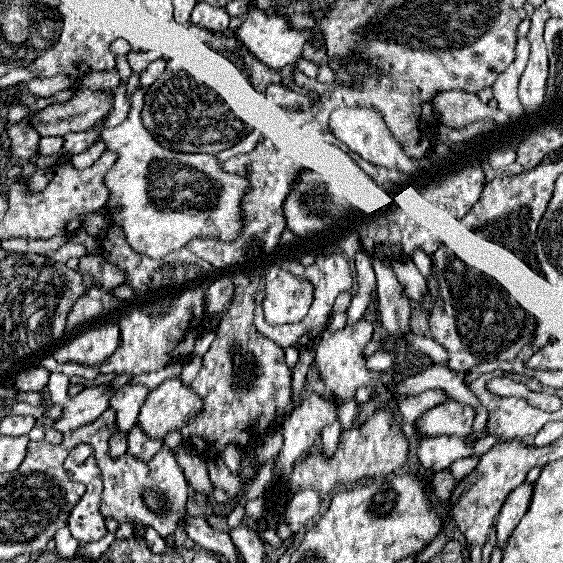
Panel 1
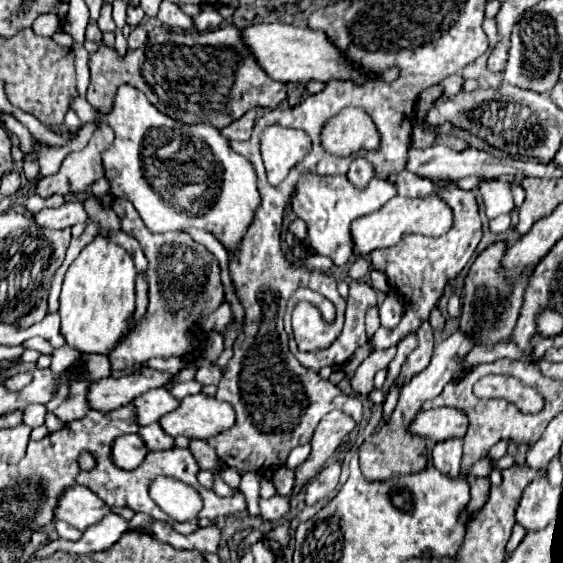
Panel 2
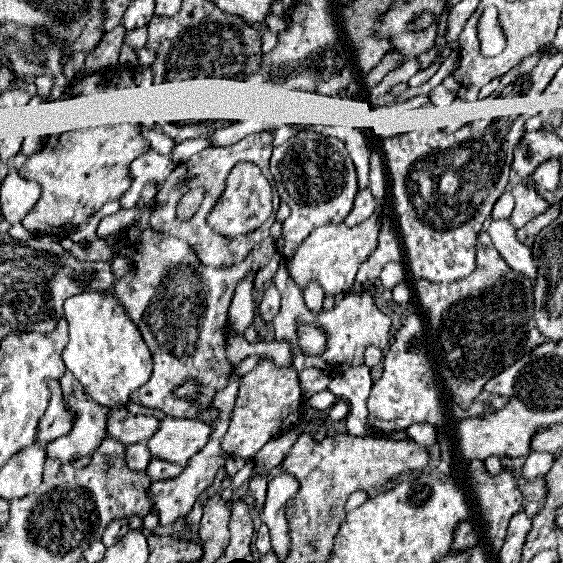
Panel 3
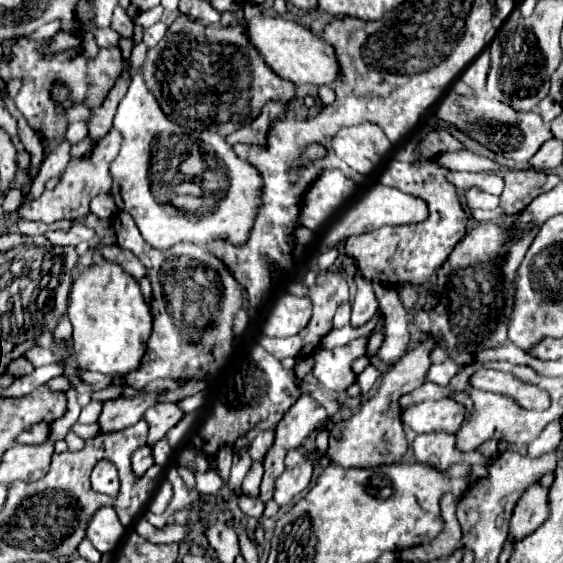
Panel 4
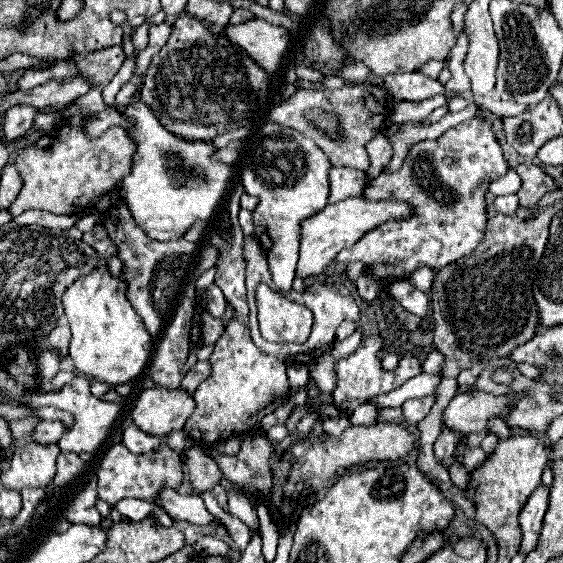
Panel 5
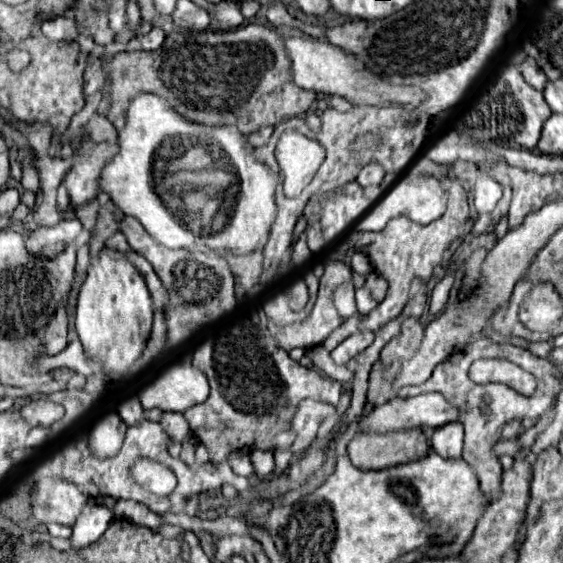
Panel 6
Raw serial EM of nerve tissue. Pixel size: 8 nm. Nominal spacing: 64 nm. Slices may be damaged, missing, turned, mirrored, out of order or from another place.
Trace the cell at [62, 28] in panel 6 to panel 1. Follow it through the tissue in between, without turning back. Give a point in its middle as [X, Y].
[19, 76]

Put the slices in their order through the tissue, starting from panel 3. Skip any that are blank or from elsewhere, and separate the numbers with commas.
3, 5, 1, 4, 2, 6

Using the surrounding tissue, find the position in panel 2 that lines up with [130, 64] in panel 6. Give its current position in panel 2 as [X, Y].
[118, 60]

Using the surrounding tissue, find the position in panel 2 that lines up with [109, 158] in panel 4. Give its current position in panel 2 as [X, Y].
[104, 147]

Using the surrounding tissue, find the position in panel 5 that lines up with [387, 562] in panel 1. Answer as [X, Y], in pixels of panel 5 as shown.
[397, 544]

